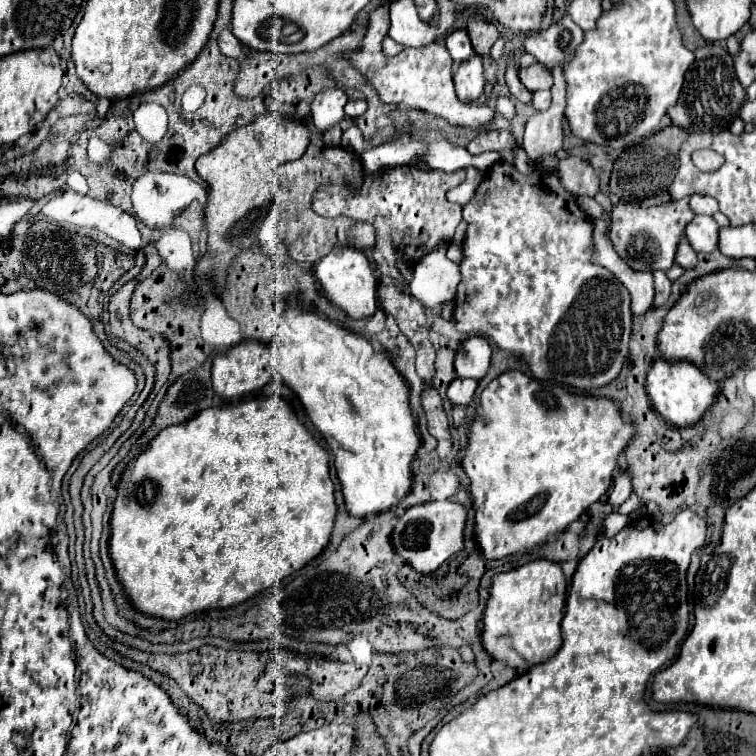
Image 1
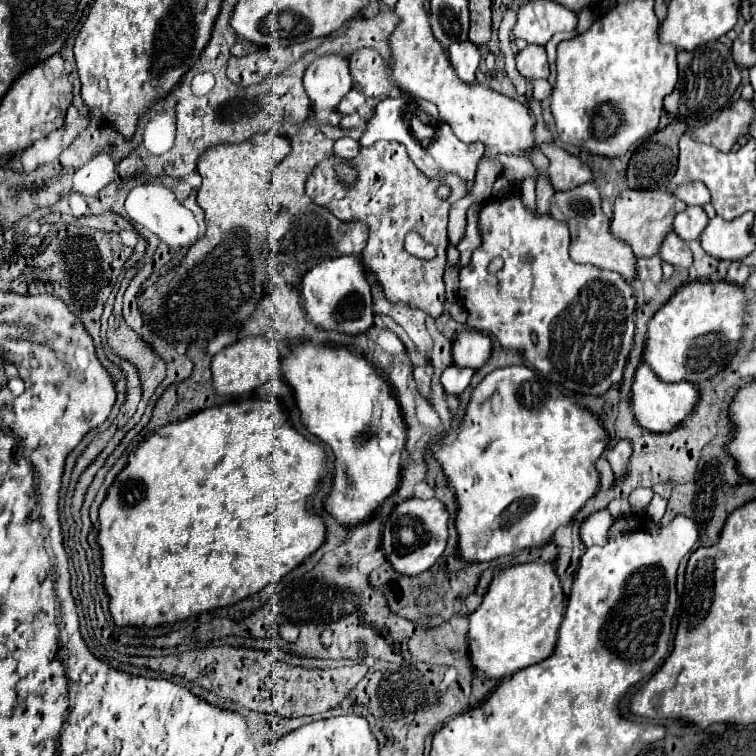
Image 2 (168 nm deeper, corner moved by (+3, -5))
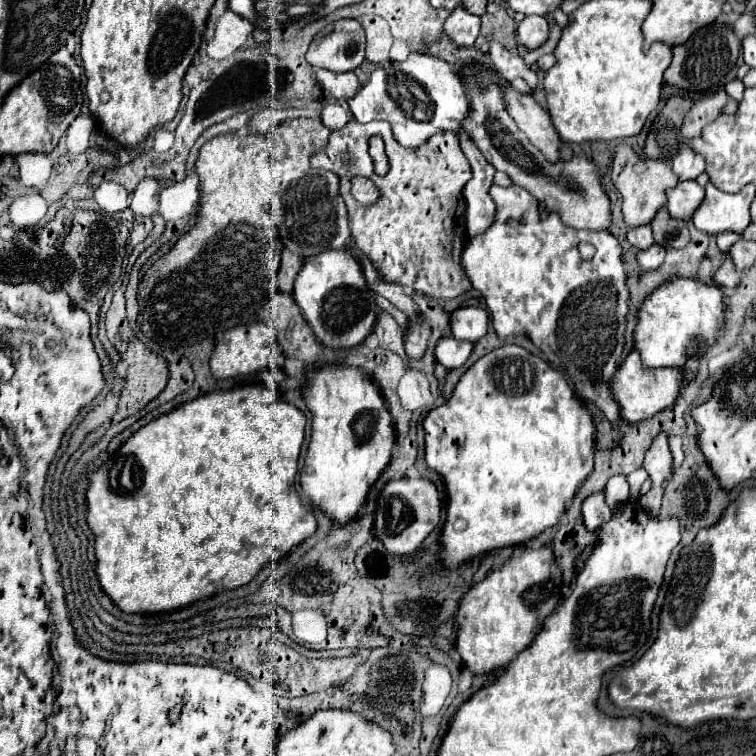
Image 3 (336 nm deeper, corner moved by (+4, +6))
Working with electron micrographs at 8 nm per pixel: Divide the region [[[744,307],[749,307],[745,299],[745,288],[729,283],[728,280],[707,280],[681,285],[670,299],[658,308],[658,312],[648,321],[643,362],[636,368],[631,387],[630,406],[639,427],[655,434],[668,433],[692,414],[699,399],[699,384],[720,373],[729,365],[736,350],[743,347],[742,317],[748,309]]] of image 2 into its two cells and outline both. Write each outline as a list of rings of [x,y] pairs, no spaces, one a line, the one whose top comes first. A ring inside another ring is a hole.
[[[720,281],[685,283],[670,296],[647,324],[643,362],[661,381],[688,381],[696,386],[729,365],[737,349],[742,349],[744,313],[749,307],[745,288]]]
[[[644,362],[636,368],[631,387],[630,406],[635,422],[639,427],[643,427],[643,430],[655,434],[672,432],[692,414],[698,399],[699,388],[695,384],[688,381],[661,381]]]

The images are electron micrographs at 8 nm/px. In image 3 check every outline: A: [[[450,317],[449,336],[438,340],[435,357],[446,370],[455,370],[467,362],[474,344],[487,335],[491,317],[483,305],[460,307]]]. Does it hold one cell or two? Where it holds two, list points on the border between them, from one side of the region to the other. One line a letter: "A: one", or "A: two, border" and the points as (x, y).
A: two, border (449, 334), (461, 341), (468, 341), (473, 345)

